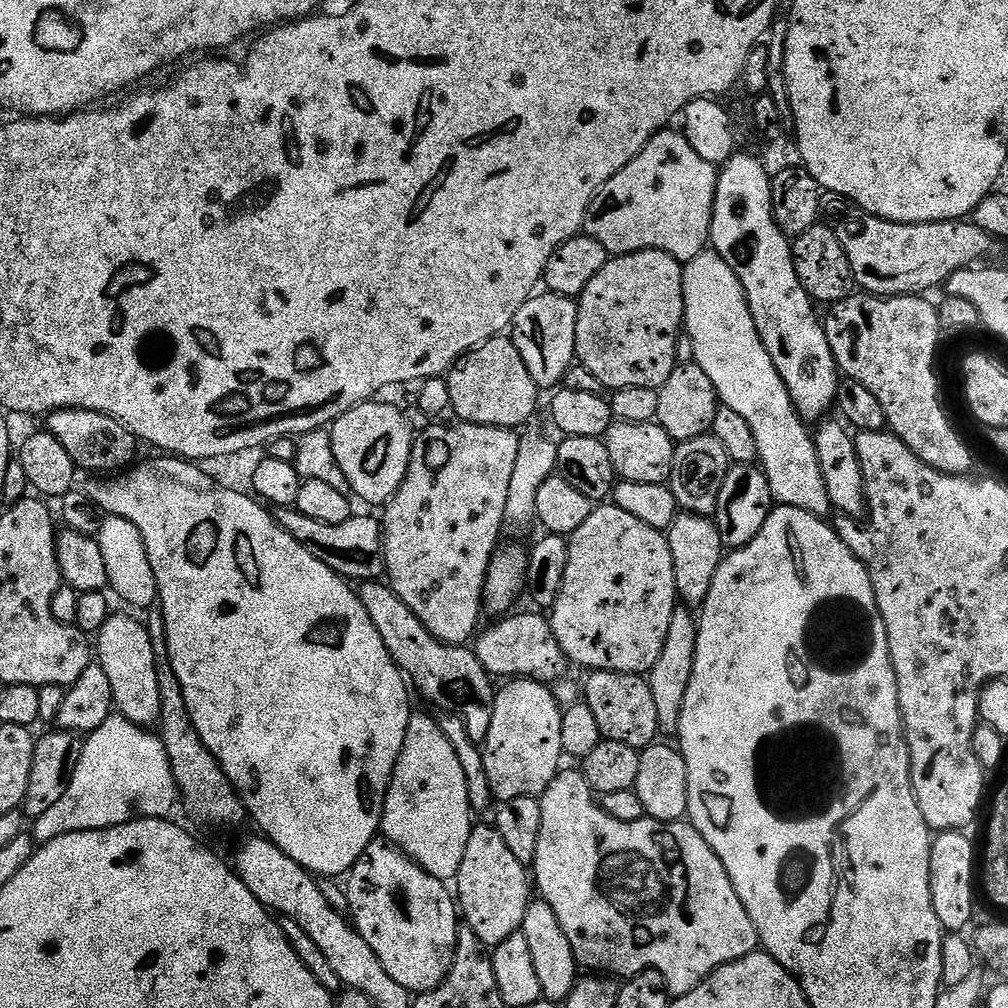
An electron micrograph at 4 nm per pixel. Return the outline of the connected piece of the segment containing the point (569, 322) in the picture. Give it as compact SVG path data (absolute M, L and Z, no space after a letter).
M533 295L516 311L510 325L510 339L530 372L530 378L534 378L537 389L555 389L574 364L576 304L567 296L540 295Z

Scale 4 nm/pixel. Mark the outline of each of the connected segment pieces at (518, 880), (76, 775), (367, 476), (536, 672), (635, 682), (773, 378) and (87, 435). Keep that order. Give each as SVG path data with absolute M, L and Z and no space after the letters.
M477 823L473 827L462 862L454 877L454 900L459 915L466 923L467 931L479 938L481 945L495 946L506 938L517 935L524 920L525 910L530 906L530 876L525 865L510 854L506 842L502 842L495 827Z
M119 714L109 716L98 730L87 733L84 745L79 745L78 755L70 768L70 775L64 785L64 793L60 800L46 810L46 814L35 817L30 836L37 845L58 838L62 834L74 834L82 830L102 830L125 824L137 818L164 818L178 800L176 783L168 765L164 741L159 735L150 733L139 724L132 724Z
M356 404L330 425L334 462L346 478L351 495L368 504L387 505L400 489L412 457L414 433L403 422L403 411L392 404Z
M523 610L517 616L505 615L497 624L492 624L484 633L481 631L474 640L474 653L480 663L481 673L492 676L536 680L540 684L551 685L564 672L566 657L552 636L552 626L544 620L539 611Z
M625 672L587 673L588 681L584 684L583 703L588 705L590 714L594 714L601 737L625 744L637 750L643 750L657 739L658 729L654 701L650 688L643 675L631 676Z
M705 250L683 265L680 294L684 303L682 332L690 336L687 347L692 351L691 359L700 367L702 374L710 378L710 386L716 391L717 401L723 407L734 410L734 414L738 414L738 418L742 418L742 422L746 422L746 426L750 428L756 447L755 459L766 478L773 501L785 508L797 508L814 516L827 517L827 512L830 512L828 495L816 465L809 433L807 436L800 429L801 421L792 407L787 390L784 389L782 378L774 362L768 357L768 352L760 345L756 327L748 314L744 289L740 287L738 278L720 261L715 252Z
M64 409L51 413L46 423L47 431L58 438L79 471L110 474L127 469L135 461L134 454L138 447L136 438L108 415L98 414L96 411Z

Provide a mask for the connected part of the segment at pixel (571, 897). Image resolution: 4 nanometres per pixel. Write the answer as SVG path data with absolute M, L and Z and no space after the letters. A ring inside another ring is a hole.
M564 770L557 771L555 778L545 786L544 791L538 797L540 806L540 825L538 826L538 842L536 852L530 861L530 876L534 881L534 888L540 891L543 903L554 914L566 942L570 942L572 947L572 957L581 969L593 968L596 974L607 974L612 978L635 978L641 974L652 972L662 981L662 988L669 997L675 998L685 996L690 990L694 990L706 977L714 970L742 958L746 954L757 951L758 941L756 931L750 922L746 910L738 902L738 896L734 890L722 862L718 858L707 842L695 828L687 822L665 822L645 818L634 822L618 822L610 818L598 807L594 799L594 793L584 781L583 775L572 772L564 773Z

